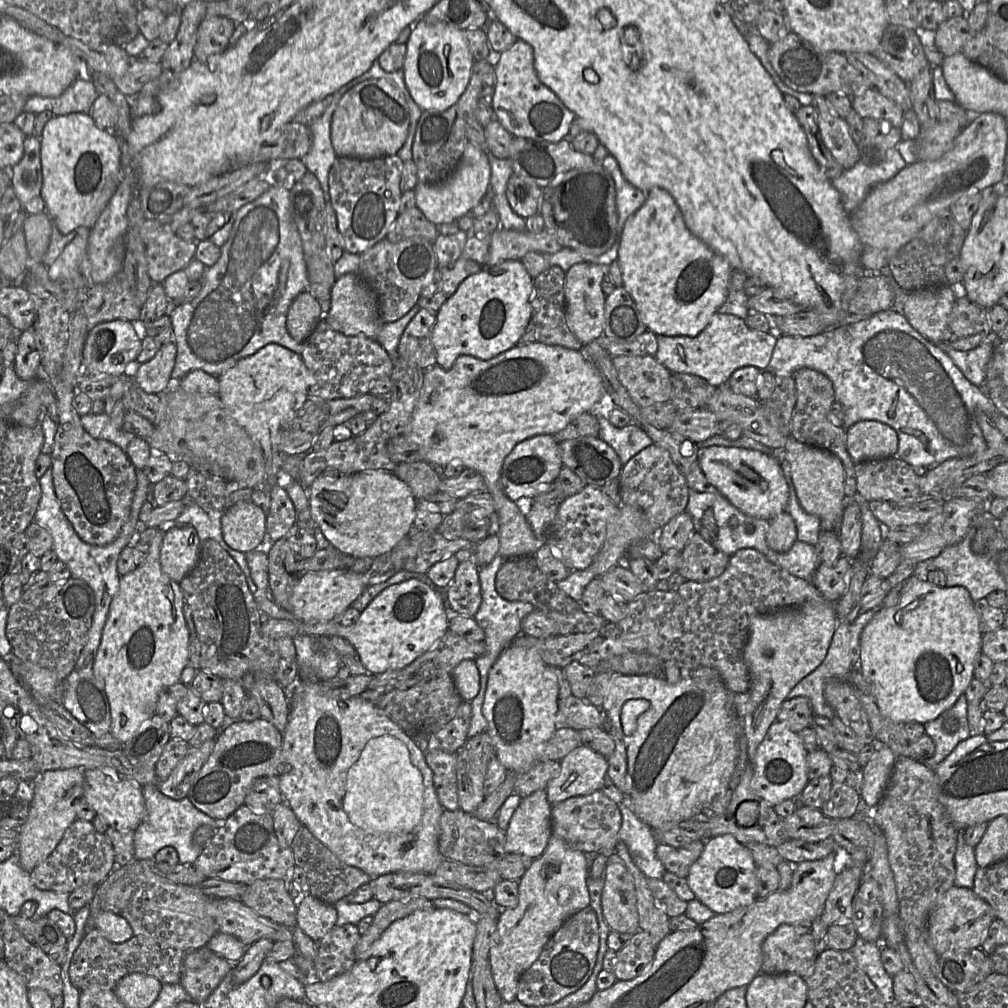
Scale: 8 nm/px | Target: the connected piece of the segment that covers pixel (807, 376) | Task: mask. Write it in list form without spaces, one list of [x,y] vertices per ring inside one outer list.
[[[811,368],[798,369],[792,377],[795,381],[797,400],[792,415],[791,435],[799,442],[828,450],[841,460],[845,471],[845,495],[852,498],[857,494],[855,462],[847,451],[846,430],[842,426],[835,426],[829,419],[831,406],[835,401],[833,384],[826,375]]]

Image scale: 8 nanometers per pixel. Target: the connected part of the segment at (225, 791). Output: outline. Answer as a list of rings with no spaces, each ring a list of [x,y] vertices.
[[[262,717],[254,721],[232,720],[227,718],[216,737],[214,749],[197,774],[188,793],[193,805],[203,813],[214,819],[226,820],[240,806],[244,804],[246,794],[255,781],[266,776],[279,776],[278,766],[283,763],[282,733],[269,721]]]

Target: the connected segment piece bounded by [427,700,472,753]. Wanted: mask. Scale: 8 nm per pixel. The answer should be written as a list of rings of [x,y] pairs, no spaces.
[[[462,701],[454,718],[428,737],[428,750],[458,753],[468,739],[472,718],[471,702]]]

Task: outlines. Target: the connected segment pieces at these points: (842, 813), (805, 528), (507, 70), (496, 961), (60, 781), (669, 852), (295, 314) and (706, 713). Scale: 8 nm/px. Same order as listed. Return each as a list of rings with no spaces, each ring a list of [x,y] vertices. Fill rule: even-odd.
[[[845,782],[833,783],[828,799],[823,803],[821,811],[834,819],[851,818],[857,813],[860,795],[856,789]]]
[[[788,483],[790,500],[786,511],[793,517],[800,541],[816,545],[821,533],[821,520],[818,516],[807,513],[798,500],[794,483]]]
[[[517,39],[508,50],[500,54],[494,70],[497,81],[494,86],[492,106],[495,117],[509,133],[514,137],[547,142],[559,142],[568,138],[570,126],[576,115],[560,101],[552,90],[539,80],[534,68],[534,52],[530,44],[522,39]]]
[[[552,834],[543,854],[533,859],[532,864],[519,880],[518,903],[514,908],[502,909],[497,930],[489,951],[489,962],[495,985],[503,1002],[516,1000],[518,983],[524,971],[538,959],[541,951],[553,934],[573,914],[589,906],[587,888],[588,864],[585,853],[571,848],[564,840]]]
[[[86,768],[51,770],[39,773],[35,779],[34,797],[27,821],[20,828],[18,841],[20,865],[31,873],[57,847],[67,828],[77,820],[78,804],[83,800]]]
[[[697,840],[679,848],[658,843],[656,855],[667,871],[687,878],[691,865],[700,857],[704,846],[703,840]]]
[[[304,291],[292,302],[287,314],[287,330],[298,343],[305,343],[323,317],[320,302]]]
[[[612,673],[601,708],[626,746],[626,793],[622,803],[654,832],[669,830],[682,821],[696,817],[704,808],[710,806],[718,794],[727,790],[736,765],[737,739],[740,732],[734,697],[735,693],[731,692],[722,680],[706,681],[691,677],[676,684],[669,684],[663,677],[655,675]],[[630,699],[646,699],[650,702],[650,707],[638,718],[635,732],[625,736],[621,710]]]

